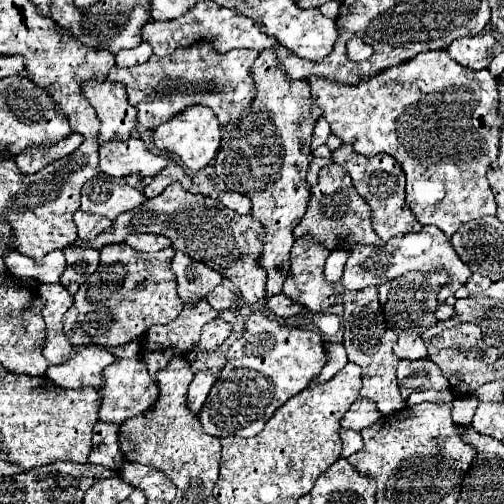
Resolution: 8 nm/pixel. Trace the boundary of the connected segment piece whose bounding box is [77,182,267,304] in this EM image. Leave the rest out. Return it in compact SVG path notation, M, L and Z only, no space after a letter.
M173 182L159 196L141 204L141 208L123 212L111 224L111 228L99 234L93 242L77 240L77 244L99 250L107 244L119 244L129 234L135 234L135 232L167 236L173 242L175 250L183 250L193 260L207 264L209 268L217 270L221 276L231 280L247 304L253 304L265 298L267 274L259 268L259 262L257 262L263 250L261 238L265 232L261 224L251 216L239 216L237 212L231 212L227 206L223 206L219 200L211 200L203 194L187 192L181 188L179 182Z

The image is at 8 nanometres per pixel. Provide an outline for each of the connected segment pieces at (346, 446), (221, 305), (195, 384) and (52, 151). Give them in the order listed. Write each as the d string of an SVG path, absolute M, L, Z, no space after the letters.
M341 428L339 434L341 434L341 442L343 442L343 454L341 454L343 458L347 458L347 456L351 456L363 448L363 438L359 432Z
M217 286L209 296L207 296L207 302L215 308L215 310L237 310L239 304L237 304L237 294L227 288L227 286Z
M197 372L193 382L189 384L189 394L187 394L187 408L193 412L193 414L199 414L205 400L207 400L207 394L211 390L215 382L215 376L213 374L207 374L207 372Z
M73 132L71 136L67 136L65 140L53 144L49 148L27 148L27 150L23 150L15 158L15 162L17 162L17 166L19 166L19 170L23 174L35 174L41 168L45 168L47 164L51 164L51 162L75 152L81 142L83 142L83 136Z

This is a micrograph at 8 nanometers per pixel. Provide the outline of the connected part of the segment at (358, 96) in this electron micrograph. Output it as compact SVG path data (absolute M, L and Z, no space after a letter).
M433 50L423 52L395 68L383 70L377 74L377 78L367 76L355 86L326 78L322 78L322 82L313 82L311 86L317 94L317 104L323 110L323 118L331 124L331 132L337 134L343 144L351 144L355 152L367 158L379 152L391 154L401 164L407 176L405 202L419 224L433 224L447 238L451 238L461 224L495 214L497 202L485 176L489 166L499 156L499 128L503 120L499 116L497 80L489 74L489 70L467 70L445 50Z

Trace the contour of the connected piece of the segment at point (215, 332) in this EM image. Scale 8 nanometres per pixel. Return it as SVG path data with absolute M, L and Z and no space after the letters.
M213 320L209 322L203 332L201 332L201 340L199 340L199 350L203 352L215 352L219 350L219 346L229 338L232 326L224 320Z

